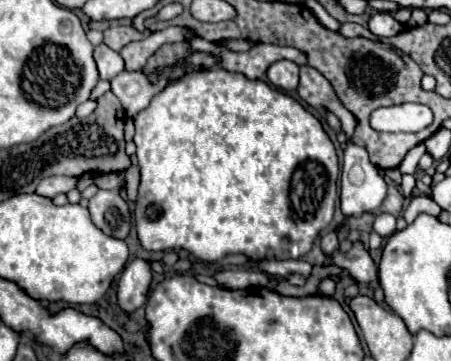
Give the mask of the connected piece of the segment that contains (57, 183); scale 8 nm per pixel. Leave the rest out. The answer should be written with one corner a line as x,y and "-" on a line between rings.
84,174
84,176
48,176
48,178
44,178
44,180
38,184
36,192
38,192
40,196
54,198
54,196
60,194
60,192
70,192
70,190
74,190
74,188
80,184
82,178
90,178
90,174

